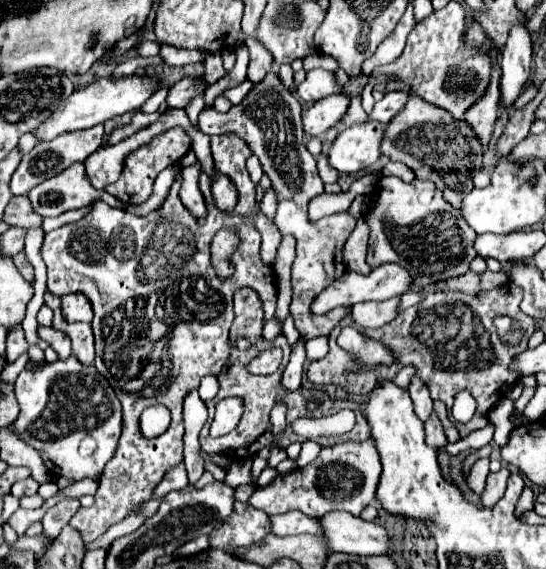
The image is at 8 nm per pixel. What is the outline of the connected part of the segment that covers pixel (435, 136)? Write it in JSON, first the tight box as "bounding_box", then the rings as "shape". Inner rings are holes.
{"bounding_box":[381,95,483,209],"shape":[[[413,95],[403,111],[389,121],[381,153],[391,161],[405,163],[415,171],[417,179],[435,183],[443,191],[445,201],[455,209],[461,209],[461,201],[473,191],[475,173],[483,169],[483,145],[473,127],[465,119],[455,119],[449,111],[431,105],[417,95]]]}

